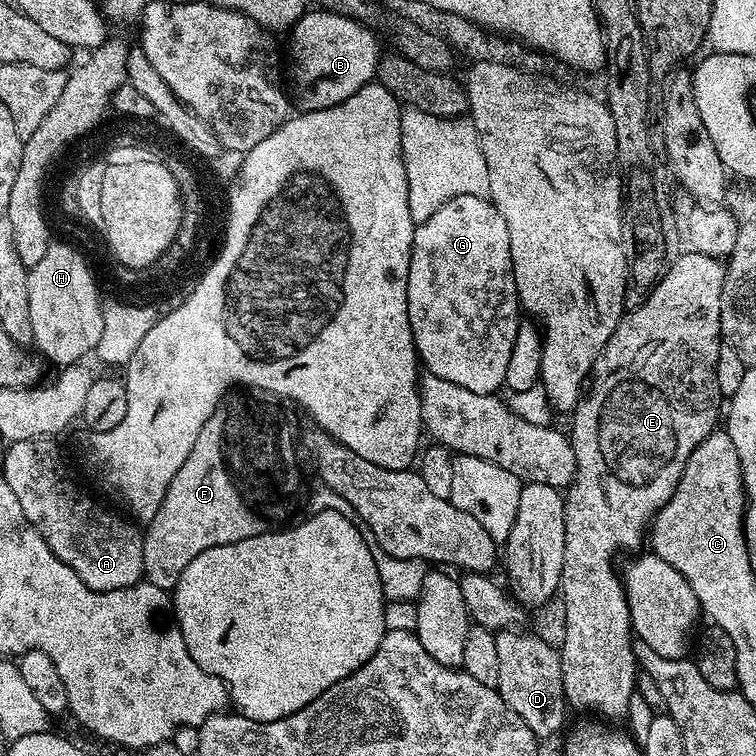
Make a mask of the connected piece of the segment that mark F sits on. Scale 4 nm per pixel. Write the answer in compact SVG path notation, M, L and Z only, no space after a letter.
M217 415L209 418L206 426L202 426L198 434L198 442L194 442L194 450L180 466L166 490L166 498L162 498L162 506L158 506L158 514L154 514L152 520L147 521L144 537L144 574L143 579L149 584L165 590L175 589L178 578L202 550L212 550L214 546L226 546L234 542L242 542L246 538L254 538L266 531L261 519L248 513L248 509L240 505L239 497L236 497L220 461L223 416Z

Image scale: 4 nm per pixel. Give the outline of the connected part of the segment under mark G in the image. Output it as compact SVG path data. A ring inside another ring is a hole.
M459 196L446 202L446 206L442 206L442 210L432 214L426 222L415 225L412 233L412 253L410 254L410 274L406 286L406 302L408 303L412 341L416 347L419 363L427 375L437 376L454 386L460 386L462 390L468 390L479 396L491 396L499 393L501 391L499 388L505 387L506 366L510 362L510 350L514 350L514 338L522 323L522 309L516 293L514 270L510 262L510 234L506 234L506 222L502 222L502 214L498 214L498 210L492 205L491 200L482 196Z

